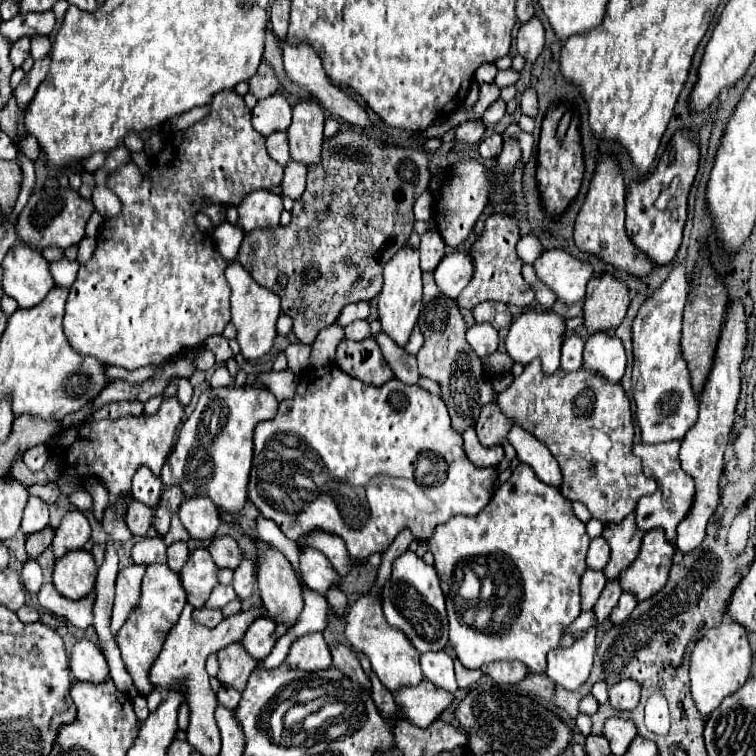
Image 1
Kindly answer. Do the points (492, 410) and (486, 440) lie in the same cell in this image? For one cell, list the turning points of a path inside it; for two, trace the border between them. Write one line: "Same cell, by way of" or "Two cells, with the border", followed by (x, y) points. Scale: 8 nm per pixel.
Same cell, by way of (496, 417)

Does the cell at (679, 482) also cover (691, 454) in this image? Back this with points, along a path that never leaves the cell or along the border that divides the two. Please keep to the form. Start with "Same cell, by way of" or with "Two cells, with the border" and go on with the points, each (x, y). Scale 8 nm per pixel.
Two cells, with the border (675, 543), (678, 524), (690, 511), (695, 494), (694, 481), (681, 467), (679, 457), (681, 441)

